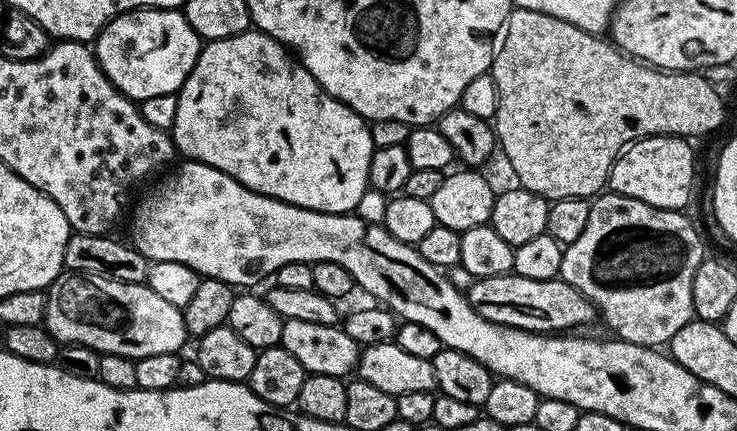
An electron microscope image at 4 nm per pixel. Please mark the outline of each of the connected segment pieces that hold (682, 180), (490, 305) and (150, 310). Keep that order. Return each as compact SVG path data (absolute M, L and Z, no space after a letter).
M647 136L644 140L635 140L621 152L608 175L607 187L626 198L638 198L655 208L687 209L688 199L692 196L692 183L696 180L696 156L687 139L678 136Z
M515 274L506 276L482 276L476 278L466 291L470 306L479 316L495 324L505 324L511 328L521 328L527 332L541 334L564 334L569 330L580 330L583 324L591 322L598 316L598 309L592 301L587 300L582 293L574 290L562 279L539 280L538 278L522 278Z
M61 274L53 284L46 289L48 301L43 327L55 338L56 343L77 344L90 346L90 350L106 354L118 354L122 358L137 361L150 358L150 354L179 353L184 340L189 339L188 331L184 325L184 313L179 308L170 306L154 290L148 288L147 283L127 284L117 280L108 280L104 276L86 276L83 274Z

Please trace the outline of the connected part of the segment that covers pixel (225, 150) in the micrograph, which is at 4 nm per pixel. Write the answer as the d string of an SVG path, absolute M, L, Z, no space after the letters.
M249 30L242 34L234 34L230 38L221 40L209 40L201 47L198 58L194 62L194 70L186 78L186 82L175 93L178 102L178 114L174 114L174 126L170 129L172 142L181 157L189 160L197 160L206 166L214 166L214 170L222 170L230 174L242 186L246 186L252 192L263 196L269 196L275 200L281 200L287 204L293 204L299 208L309 208L315 212L335 212L337 214L355 213L358 206L358 198L369 191L368 175L370 174L370 158L373 154L372 129L369 121L359 116L356 111L343 104L338 98L334 98L325 90L310 73L304 69L303 64L289 52L283 44L270 38L259 30Z

